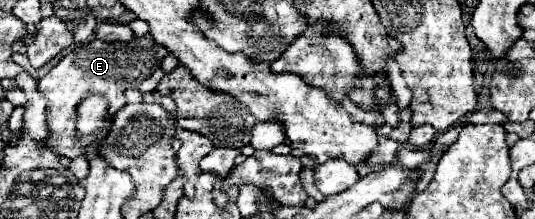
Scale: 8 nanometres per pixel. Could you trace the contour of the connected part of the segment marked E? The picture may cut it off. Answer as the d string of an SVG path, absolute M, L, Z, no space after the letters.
M142 36L130 42L112 42L112 44L102 40L92 40L68 52L38 82L38 88L48 98L46 118L50 136L44 140L44 148L56 152L58 156L68 156L68 158L78 156L80 148L74 142L74 132L76 132L76 106L80 104L80 100L94 92L104 92L106 98L110 100L112 112L116 114L126 104L124 90L138 86L146 76L150 76L160 66L166 54L168 50L158 42L154 42L152 36Z

